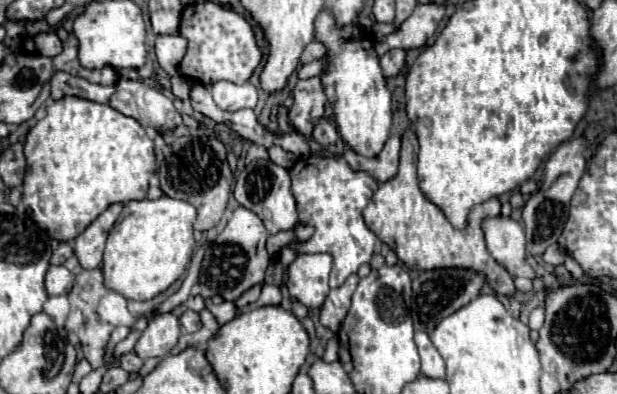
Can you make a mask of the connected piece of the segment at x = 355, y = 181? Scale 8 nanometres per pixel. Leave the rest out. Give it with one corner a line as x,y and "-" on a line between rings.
312,156
298,160
290,168
292,192
298,206
298,218
302,222
314,224
314,236
300,244
296,250
314,254
328,252
334,256
334,268
330,272
330,288
338,288
344,280
354,274
362,264
370,262
372,254
380,252
380,238
366,226
362,210
378,188
378,180
366,170
354,170
344,162
344,158

